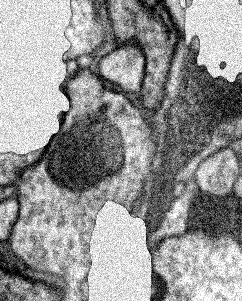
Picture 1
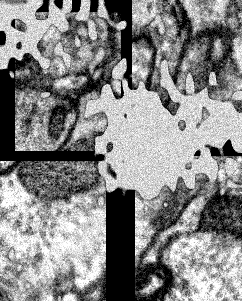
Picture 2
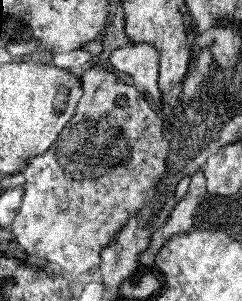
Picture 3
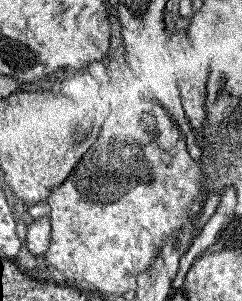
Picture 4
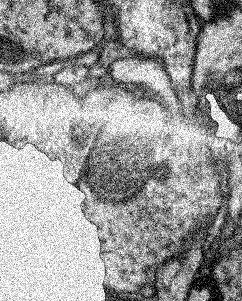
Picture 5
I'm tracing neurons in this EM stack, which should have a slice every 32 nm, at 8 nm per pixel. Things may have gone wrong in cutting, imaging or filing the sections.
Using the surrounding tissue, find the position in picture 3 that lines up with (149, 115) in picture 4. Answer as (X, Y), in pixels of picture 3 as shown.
(123, 99)

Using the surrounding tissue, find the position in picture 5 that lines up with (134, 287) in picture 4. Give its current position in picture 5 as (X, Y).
(152, 282)

